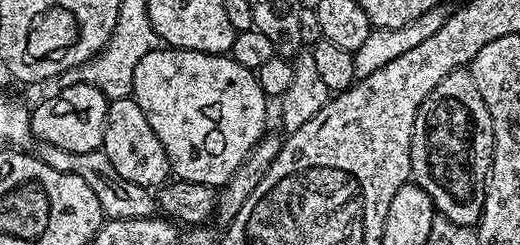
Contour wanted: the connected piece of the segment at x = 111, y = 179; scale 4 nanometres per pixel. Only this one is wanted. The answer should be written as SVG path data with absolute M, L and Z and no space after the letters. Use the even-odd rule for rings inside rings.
M44 141L38 142L34 147L34 156L40 157L45 164L53 167L53 171L65 171L69 175L77 175L77 179L85 179L85 184L92 189L93 195L97 195L97 203L101 203L104 218L124 221L156 216L156 194L137 183L129 183L129 179L122 175L117 175L113 163L109 163L109 155L105 155L102 149L94 149L88 153L70 153Z

